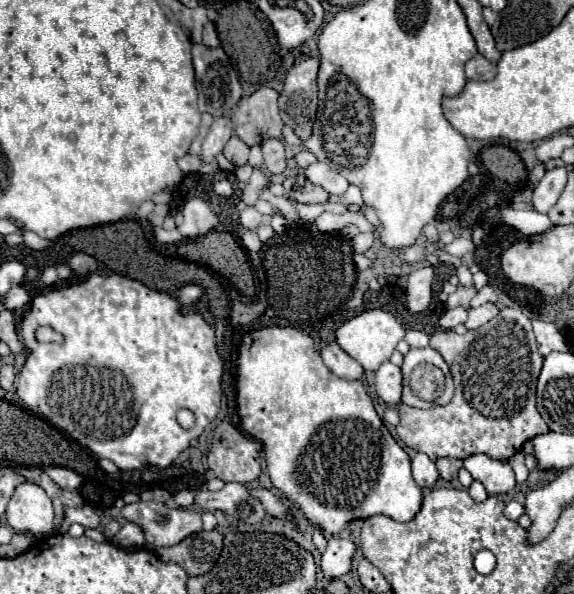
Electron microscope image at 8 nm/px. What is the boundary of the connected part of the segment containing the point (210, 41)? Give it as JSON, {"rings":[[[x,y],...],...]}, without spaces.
{"rings":[[[206,22],[206,24],[204,24],[204,38],[202,38],[202,42],[204,42],[206,46],[212,46],[212,48],[216,48],[216,46],[220,44],[214,22]]]}

